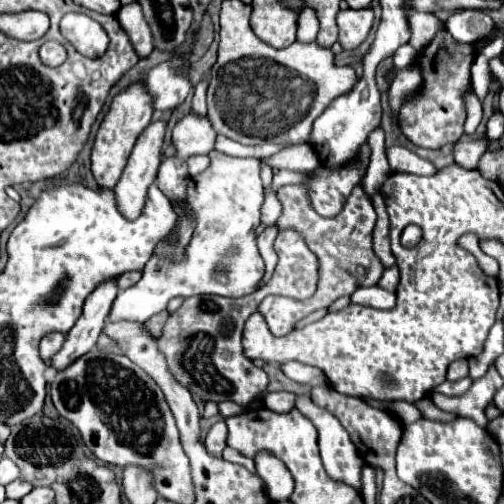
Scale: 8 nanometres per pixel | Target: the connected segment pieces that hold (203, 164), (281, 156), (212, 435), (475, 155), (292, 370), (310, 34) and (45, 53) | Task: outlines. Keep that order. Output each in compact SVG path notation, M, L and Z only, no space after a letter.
M192 155L192 157L188 159L190 175L198 175L198 173L202 173L208 165L210 165L210 157L208 157L208 155Z
M310 145L286 147L286 149L274 153L272 157L264 159L264 163L270 165L272 169L286 169L288 167L292 171L314 171L320 165L320 161Z
M218 421L210 427L206 439L204 439L204 445L208 449L210 455L216 455L216 457L222 457L222 451L226 447L226 423L224 421Z
M486 139L482 141L466 141L466 143L456 143L454 145L454 161L460 163L463 168L475 169L482 153L486 150Z
M288 361L286 365L280 365L280 369L282 369L284 375L290 377L292 381L308 383L308 385L312 385L312 387L316 387L316 385L326 385L326 377L324 377L322 371L318 371L316 367L302 365L302 363L298 363L298 361Z
M304 9L300 15L300 27L298 27L298 41L300 43L312 43L318 33L318 19L312 9Z
M52 41L52 45L44 45L40 49L40 57L42 57L42 63L44 65L50 65L50 67L58 67L66 61L66 49L62 43L58 41Z

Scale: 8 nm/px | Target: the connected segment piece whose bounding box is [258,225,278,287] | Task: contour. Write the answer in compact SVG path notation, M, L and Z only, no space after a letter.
M274 225L268 227L264 233L258 235L258 249L260 249L260 255L262 255L264 263L268 265L268 271L266 271L266 275L262 277L260 287L266 285L266 281L272 277L274 267L276 267L276 263L278 263L278 255L276 255L276 251L274 251L274 239L276 239L276 235L278 235L278 229L274 229Z

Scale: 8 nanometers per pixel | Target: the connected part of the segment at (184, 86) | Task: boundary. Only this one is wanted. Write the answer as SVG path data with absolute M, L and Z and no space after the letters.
M164 61L148 73L144 89L154 97L152 107L156 111L166 111L178 107L190 93L192 85L190 79L182 79L182 75L174 75L172 63Z

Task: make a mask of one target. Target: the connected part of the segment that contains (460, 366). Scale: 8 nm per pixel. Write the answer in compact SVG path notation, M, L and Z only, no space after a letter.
M466 359L450 363L450 367L448 367L448 379L450 381L458 381L458 379L462 379L466 375L468 375L468 361Z

